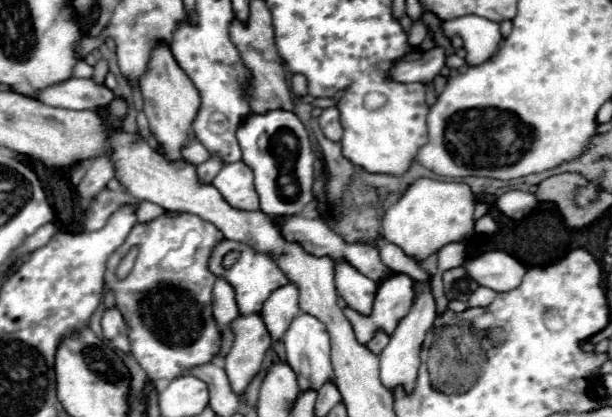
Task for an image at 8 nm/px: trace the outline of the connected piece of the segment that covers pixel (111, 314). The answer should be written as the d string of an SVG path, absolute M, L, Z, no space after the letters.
M107 309L103 319L101 319L101 325L103 325L103 335L107 341L111 341L113 347L117 349L123 349L125 353L129 353L129 339L127 339L127 323L121 315L119 309Z

